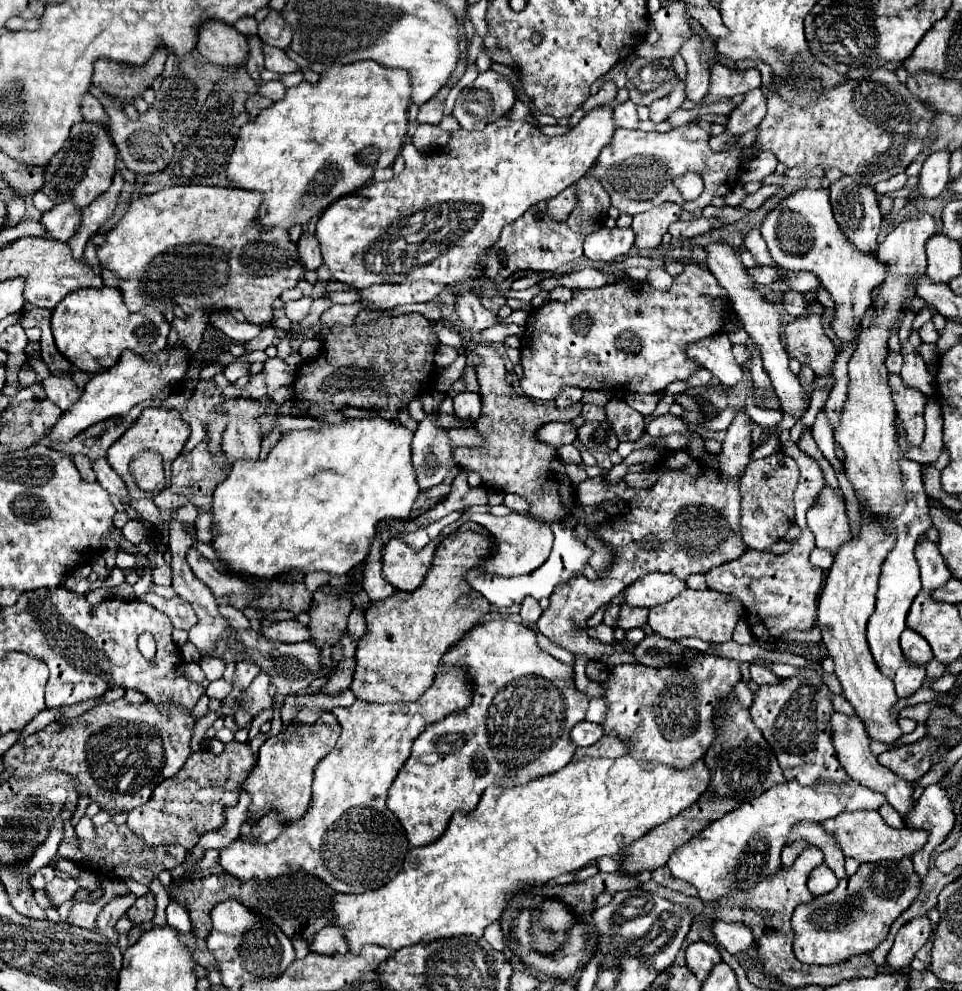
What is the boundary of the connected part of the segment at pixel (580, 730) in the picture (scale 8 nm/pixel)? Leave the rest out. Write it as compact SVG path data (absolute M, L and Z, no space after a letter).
M580 721L580 723L572 729L572 733L570 733L572 743L574 743L576 747L590 747L590 745L594 745L602 735L604 735L602 725L600 725L600 723L590 723L590 721Z

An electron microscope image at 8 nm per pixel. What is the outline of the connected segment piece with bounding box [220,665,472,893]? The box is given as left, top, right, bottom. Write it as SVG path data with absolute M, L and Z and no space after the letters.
M450 665L448 671L438 671L432 687L416 701L404 703L366 703L356 701L350 707L336 707L336 715L342 735L336 743L336 751L324 757L314 769L312 801L308 813L284 827L284 831L270 843L252 843L244 839L232 841L228 847L220 849L220 865L226 873L238 879L268 879L280 877L292 871L306 871L322 881L326 881L336 893L366 893L386 885L402 867L404 855L410 849L406 833L392 811L386 807L386 797L392 781L396 779L400 767L410 757L410 747L414 739L424 731L426 725L444 719L448 713L464 709L472 701L472 685L468 673L460 665Z

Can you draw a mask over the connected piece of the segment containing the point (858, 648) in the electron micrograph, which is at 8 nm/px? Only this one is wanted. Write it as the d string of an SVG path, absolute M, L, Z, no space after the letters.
M862 505L860 531L858 535L852 535L850 541L842 543L840 549L836 551L834 563L828 569L818 603L818 627L822 631L822 641L834 659L836 665L834 673L842 683L844 697L850 701L858 717L864 721L866 733L872 739L884 743L894 743L898 737L902 737L898 723L890 717L890 707L898 701L898 697L894 693L892 681L878 671L872 659L872 653L866 643L866 621L874 611L884 557L892 551L894 545L896 533L888 531L876 517L872 517L872 513L864 511Z

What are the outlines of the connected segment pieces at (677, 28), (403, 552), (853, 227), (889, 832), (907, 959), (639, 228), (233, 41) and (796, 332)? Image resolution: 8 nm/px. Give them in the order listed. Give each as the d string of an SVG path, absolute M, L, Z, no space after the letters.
M676 3L670 7L662 7L658 9L652 17L652 23L656 27L656 31L660 33L660 41L656 45L640 45L640 49L636 49L638 57L650 57L650 59L658 59L658 57L668 57L672 59L680 45L688 39L688 35L696 33L696 27L688 15L686 3Z
M462 517L456 523L444 527L438 537L420 551L412 550L402 539L390 539L382 555L382 572L388 583L400 591L414 591L424 581L424 575L428 573L442 539L454 533L464 521L466 519Z
M842 175L838 181L834 181L830 185L830 203L834 209L834 217L836 223L840 225L840 229L846 233L846 237L852 241L852 245L860 251L868 249L866 253L874 253L876 251L876 237L880 231L880 221L882 221L882 213L878 207L878 195L874 191L874 187L870 185L860 185L860 181L856 181L854 177Z
M878 811L840 813L838 817L824 821L822 825L834 833L846 857L854 857L858 863L876 863L876 861L888 861L888 859L900 861L900 857L912 857L916 851L920 851L926 845L930 835L924 829L908 829L908 827L892 829L882 821Z
M926 915L916 917L916 919L908 921L906 925L902 925L902 929L898 931L894 945L888 953L888 967L898 971L898 969L910 965L916 951L922 945L926 945L928 937L932 935L932 929L934 929L934 925Z
M662 203L650 211L634 215L632 229L636 233L636 249L656 249L662 241L662 235L668 231L670 223L680 219L680 205L676 203Z
M204 21L198 29L196 49L214 65L242 65L248 55L246 35L222 21Z
M812 313L798 317L796 321L786 325L784 333L788 355L800 355L798 359L802 363L808 363L818 377L830 373L836 359L836 347L824 333L822 315Z

